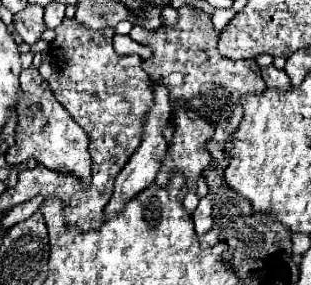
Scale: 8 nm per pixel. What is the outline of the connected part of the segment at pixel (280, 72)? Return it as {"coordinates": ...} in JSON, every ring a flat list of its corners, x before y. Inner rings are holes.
{"coordinates":[[274,65,262,67,262,77,266,81,266,87,280,87,280,89,290,89,290,79,284,69,276,69]]}

